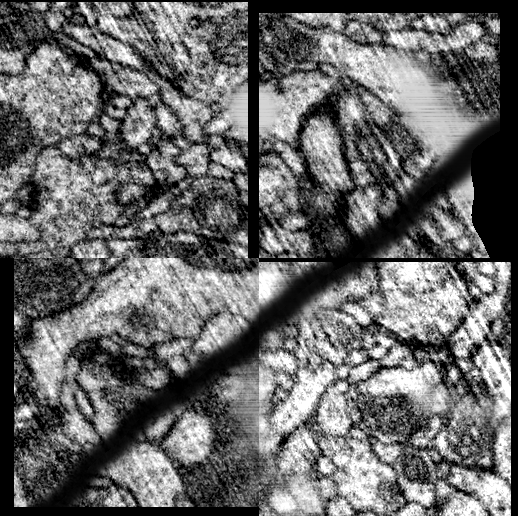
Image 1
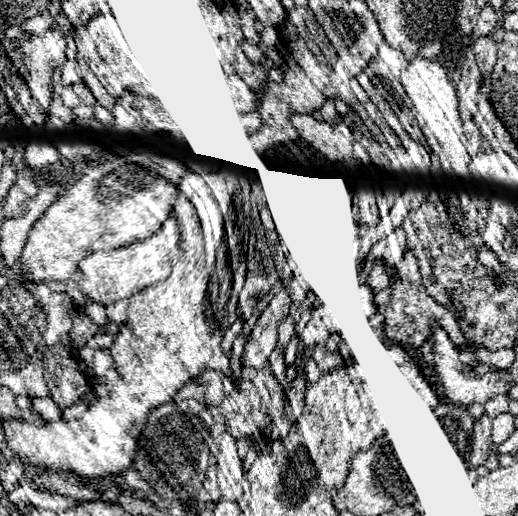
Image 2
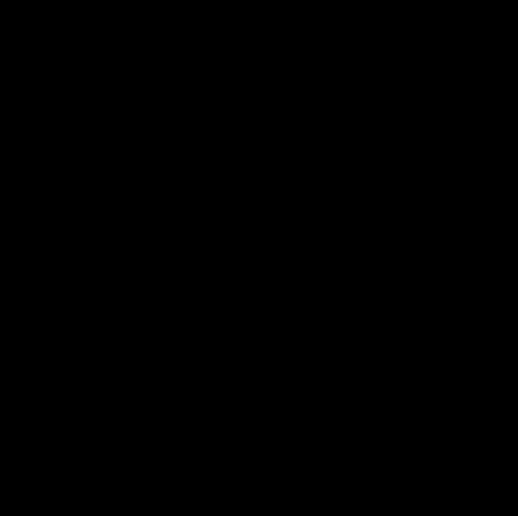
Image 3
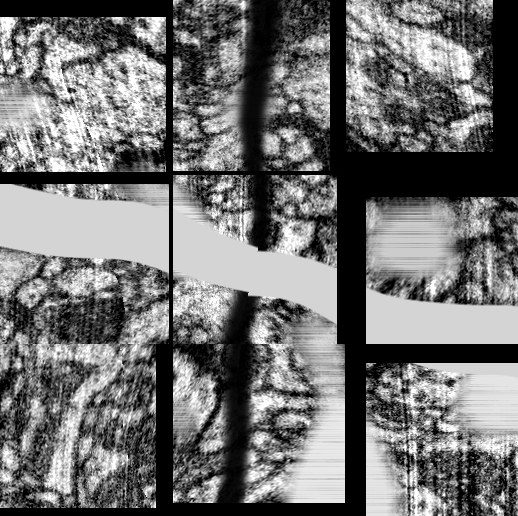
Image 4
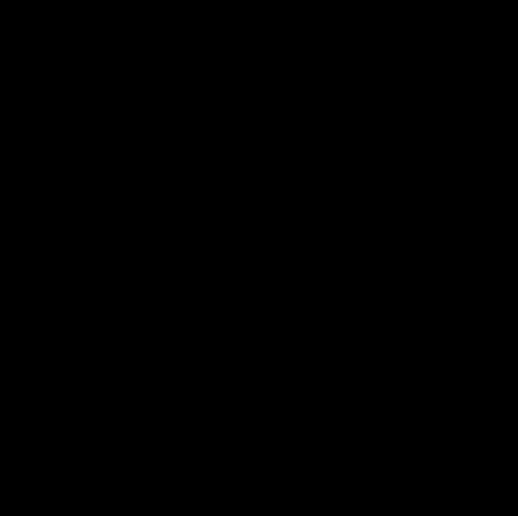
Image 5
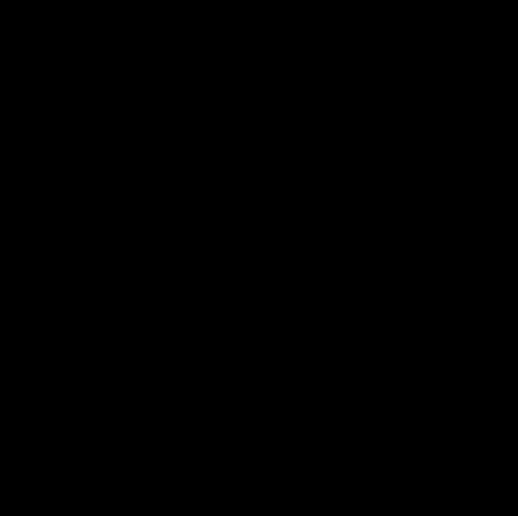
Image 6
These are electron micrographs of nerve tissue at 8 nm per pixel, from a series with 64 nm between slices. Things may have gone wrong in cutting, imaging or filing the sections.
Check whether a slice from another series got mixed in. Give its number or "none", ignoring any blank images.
none

